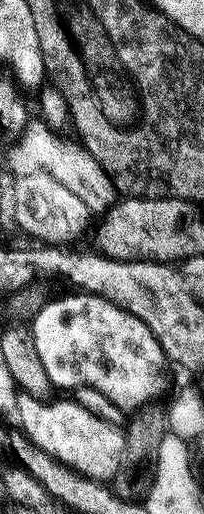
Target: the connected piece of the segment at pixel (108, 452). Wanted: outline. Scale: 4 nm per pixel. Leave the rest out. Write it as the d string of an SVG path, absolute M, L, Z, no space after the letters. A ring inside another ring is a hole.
M31 396L21 399L16 417L22 434L54 461L61 462L68 469L81 474L83 478L113 479L126 453L126 436L123 427L113 426L108 420L93 415L87 408L73 400L42 401L46 400Z

